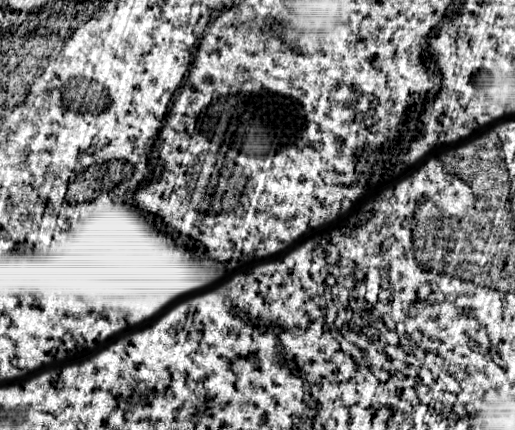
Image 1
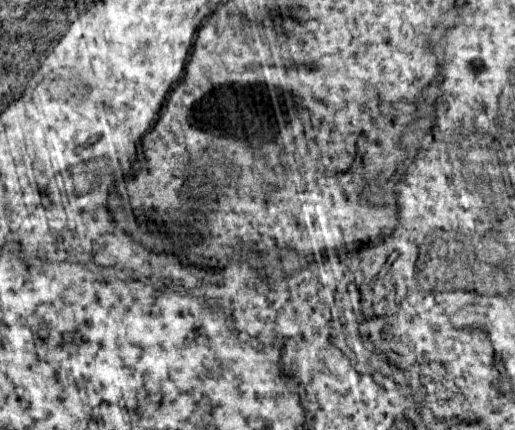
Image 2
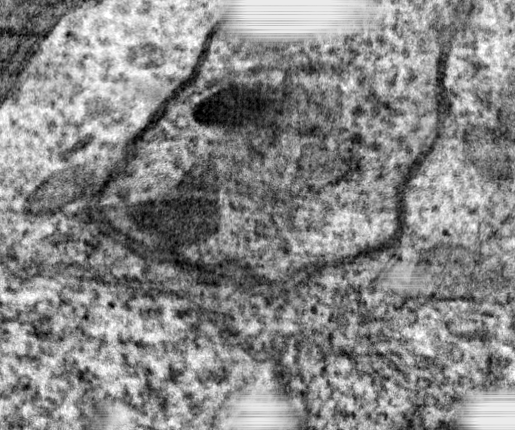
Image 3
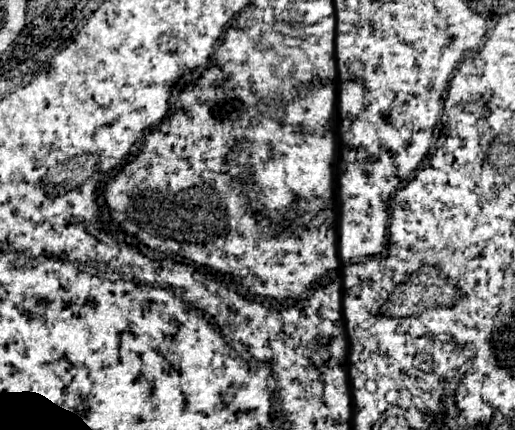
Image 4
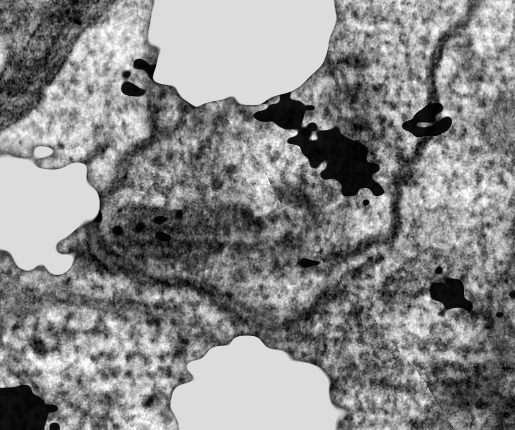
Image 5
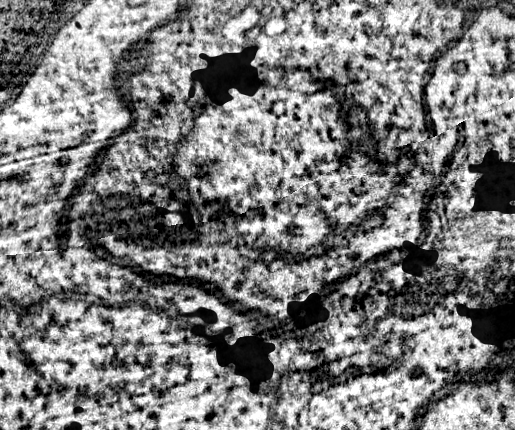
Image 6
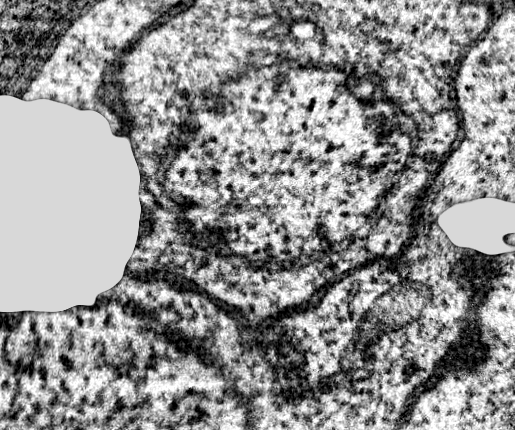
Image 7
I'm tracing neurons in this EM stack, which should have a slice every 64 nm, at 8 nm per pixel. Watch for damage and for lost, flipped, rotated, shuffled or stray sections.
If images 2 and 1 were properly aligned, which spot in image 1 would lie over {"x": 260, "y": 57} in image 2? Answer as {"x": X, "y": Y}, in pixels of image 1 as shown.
{"x": 264, "y": 67}

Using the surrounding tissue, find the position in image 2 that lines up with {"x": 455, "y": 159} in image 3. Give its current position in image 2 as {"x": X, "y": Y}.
{"x": 448, "y": 163}

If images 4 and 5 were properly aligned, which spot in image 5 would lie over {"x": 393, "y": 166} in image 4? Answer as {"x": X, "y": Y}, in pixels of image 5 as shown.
{"x": 395, "y": 142}

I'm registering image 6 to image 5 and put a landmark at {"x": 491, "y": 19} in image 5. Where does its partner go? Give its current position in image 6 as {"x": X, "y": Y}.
{"x": 483, "y": 34}

